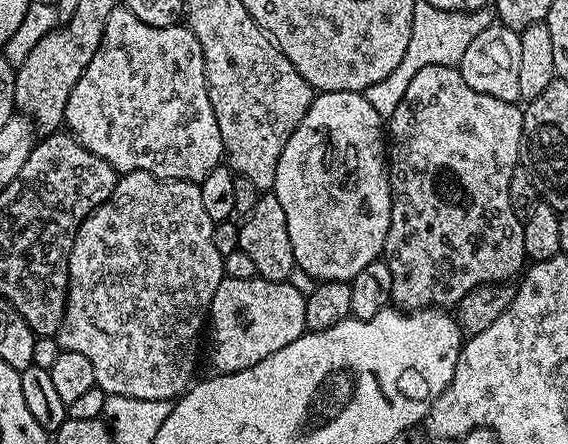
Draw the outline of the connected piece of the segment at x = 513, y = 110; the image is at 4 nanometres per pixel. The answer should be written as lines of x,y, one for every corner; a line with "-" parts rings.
424,64
416,67
415,72
411,76
411,81
408,84
402,85
403,93
401,98
394,101
391,112
391,121
389,119
385,124
385,136
389,141
389,165
390,165
390,182
391,182
391,200
392,200
392,214
389,222
388,234
385,238
381,258
389,266
389,274
393,274
393,290
391,291
391,304
396,309
415,312
419,308
433,308
436,306
455,306
458,305
461,298
465,298
465,294
469,294
469,290
474,288
482,288
484,284
494,284
496,286
510,281
510,276
518,277
524,271
525,261
528,259
525,252
525,239
522,237
524,221
515,213
515,208
511,205
511,179
515,176
515,166
520,163
520,144
522,142
522,120
524,109
519,104
510,104
509,102
501,102
501,98
493,98
489,94
481,94
477,90
473,90
473,86
468,86
465,83
465,78
461,78
458,67
455,66
441,66
440,64

